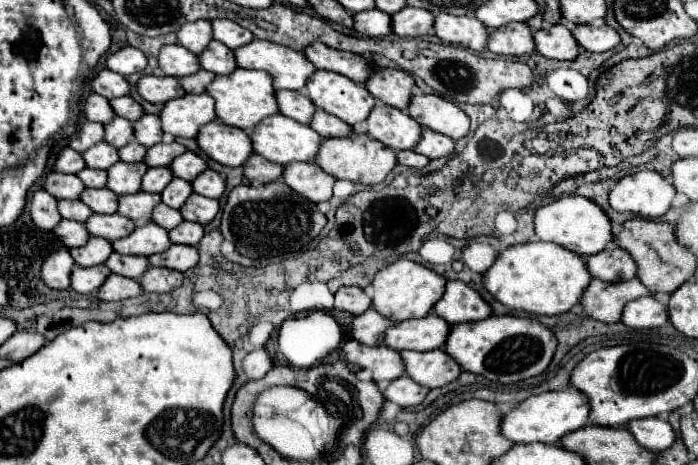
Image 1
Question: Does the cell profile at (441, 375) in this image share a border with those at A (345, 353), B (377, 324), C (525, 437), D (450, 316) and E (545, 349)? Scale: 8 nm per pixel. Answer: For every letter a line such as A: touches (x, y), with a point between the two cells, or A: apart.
A: touches (402, 361)
B: apart
C: apart
D: apart
E: touches (453, 359)

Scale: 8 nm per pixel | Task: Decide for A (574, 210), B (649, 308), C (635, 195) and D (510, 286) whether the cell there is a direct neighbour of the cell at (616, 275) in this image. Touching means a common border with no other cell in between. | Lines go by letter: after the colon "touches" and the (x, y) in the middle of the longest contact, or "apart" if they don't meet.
A: touches (596, 253)
B: apart
C: apart
D: touches (587, 269)

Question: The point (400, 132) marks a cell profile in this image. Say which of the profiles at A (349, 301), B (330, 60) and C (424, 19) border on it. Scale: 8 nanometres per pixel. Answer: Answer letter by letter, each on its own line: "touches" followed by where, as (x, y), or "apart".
A: apart
B: apart
C: apart

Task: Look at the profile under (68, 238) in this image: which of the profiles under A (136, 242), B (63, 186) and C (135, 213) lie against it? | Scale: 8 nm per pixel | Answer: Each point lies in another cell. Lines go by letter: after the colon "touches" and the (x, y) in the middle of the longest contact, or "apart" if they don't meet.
A: apart
B: apart
C: apart

